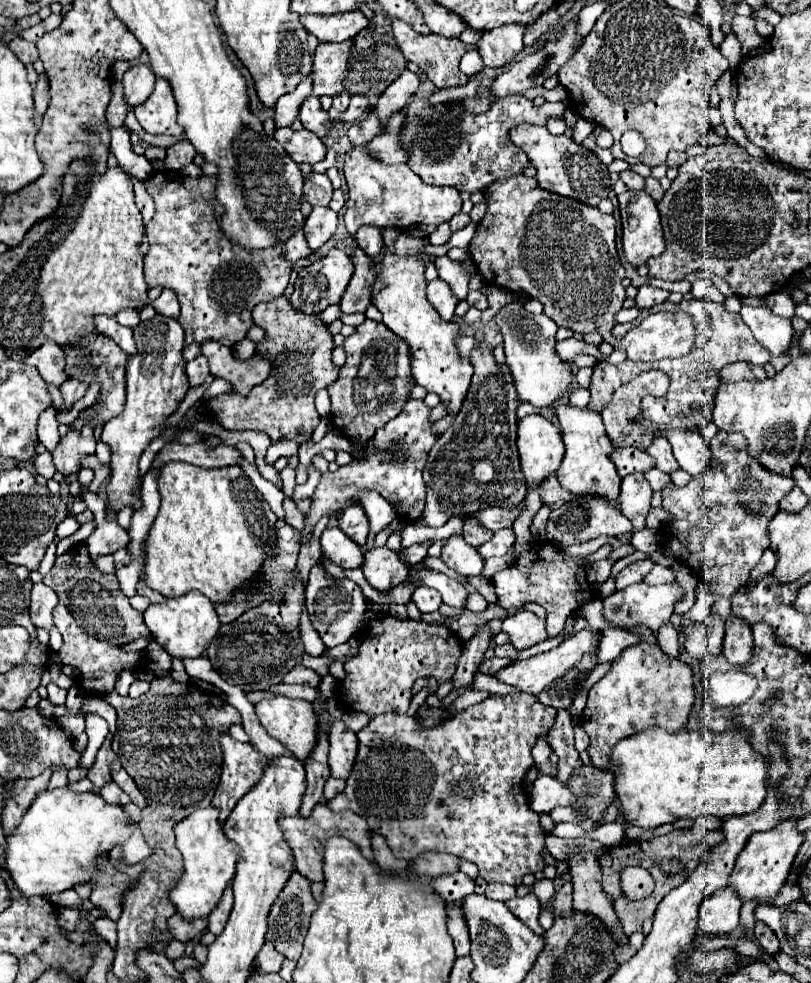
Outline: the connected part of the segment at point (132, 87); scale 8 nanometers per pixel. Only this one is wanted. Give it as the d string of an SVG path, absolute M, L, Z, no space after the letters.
M134 64L122 78L124 96L130 108L142 104L154 90L154 72L146 64Z

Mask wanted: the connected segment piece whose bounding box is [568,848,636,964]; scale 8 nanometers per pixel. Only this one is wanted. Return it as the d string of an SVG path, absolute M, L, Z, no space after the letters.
M580 848L578 854L568 858L568 874L574 884L574 892L572 892L574 910L598 916L614 932L614 936L618 936L618 940L620 940L620 948L616 954L618 964L632 958L636 954L636 950L628 944L628 938L624 936L618 916L612 908L612 900L604 894L604 890L600 886L600 868L598 868L596 856L592 856L592 852L588 848Z

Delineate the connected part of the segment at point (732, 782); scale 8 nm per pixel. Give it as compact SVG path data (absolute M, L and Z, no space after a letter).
M734 722L730 730L678 730L668 732L666 728L652 726L634 736L620 740L614 746L612 760L622 768L614 778L616 796L620 798L622 814L630 824L640 828L654 828L676 818L698 818L710 814L716 818L742 816L760 808L766 798L766 760L750 744L750 732L742 724Z

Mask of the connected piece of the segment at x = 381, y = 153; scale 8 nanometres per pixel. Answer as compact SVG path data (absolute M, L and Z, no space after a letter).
M398 132L380 134L368 146L368 150L374 152L374 156L384 160L386 164L404 164L408 160L408 154L402 148L398 148Z

